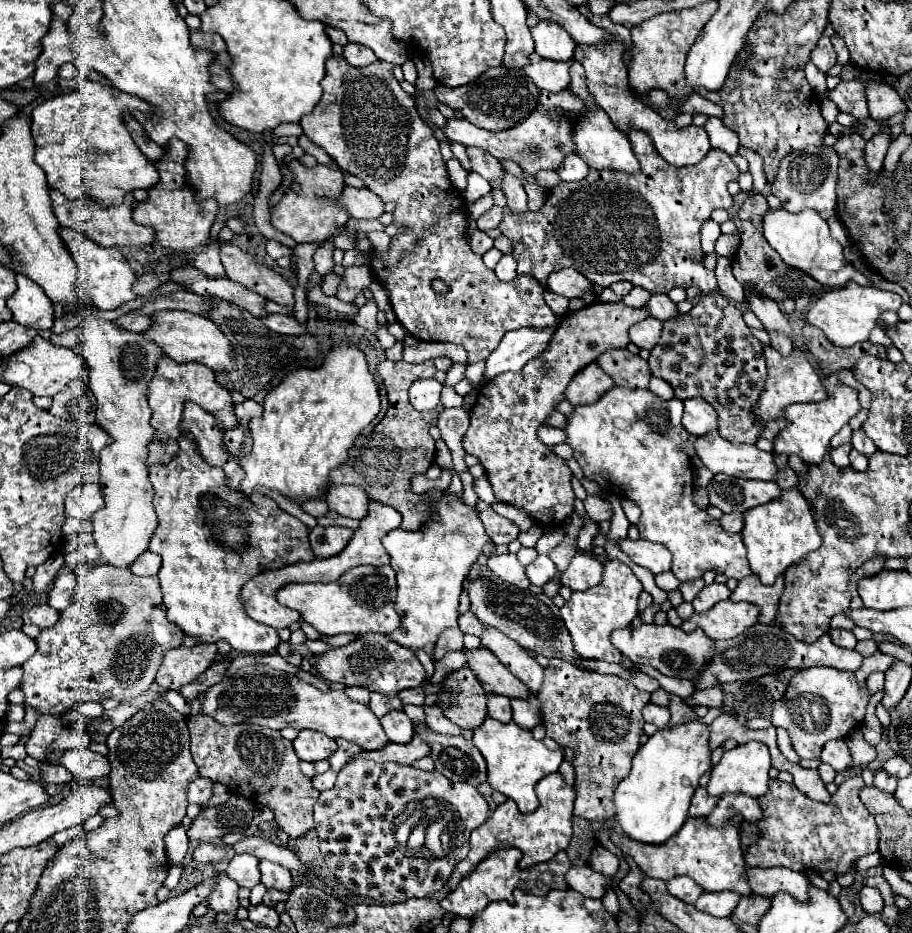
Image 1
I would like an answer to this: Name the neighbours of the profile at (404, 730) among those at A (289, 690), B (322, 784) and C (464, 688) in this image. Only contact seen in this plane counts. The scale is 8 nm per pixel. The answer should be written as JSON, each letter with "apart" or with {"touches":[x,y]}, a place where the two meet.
{"A":{"touches":[383,730]},"B":"apart","C":"apart"}

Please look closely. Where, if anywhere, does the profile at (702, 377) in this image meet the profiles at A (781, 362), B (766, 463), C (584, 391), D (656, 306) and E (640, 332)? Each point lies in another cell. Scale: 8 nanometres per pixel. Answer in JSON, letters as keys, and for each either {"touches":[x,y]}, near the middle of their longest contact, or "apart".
{"A":{"touches":[763,387]},"B":{"touches":[732,442]},"C":"apart","D":{"touches":[672,317]},"E":{"touches":[659,337]}}

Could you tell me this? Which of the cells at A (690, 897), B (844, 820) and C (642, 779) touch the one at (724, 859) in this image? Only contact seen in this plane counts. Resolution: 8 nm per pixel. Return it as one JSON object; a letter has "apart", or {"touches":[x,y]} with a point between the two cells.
{"A":{"touches":[691,878]},"B":{"touches":[744,857]},"C":{"touches":[652,843]}}

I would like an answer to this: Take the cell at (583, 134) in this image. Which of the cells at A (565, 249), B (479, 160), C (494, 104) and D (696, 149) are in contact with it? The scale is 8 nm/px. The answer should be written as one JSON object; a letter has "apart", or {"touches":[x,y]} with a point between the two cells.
{"A":{"touches":[622,170]},"B":"apart","C":"apart","D":{"touches":[610,119]}}

